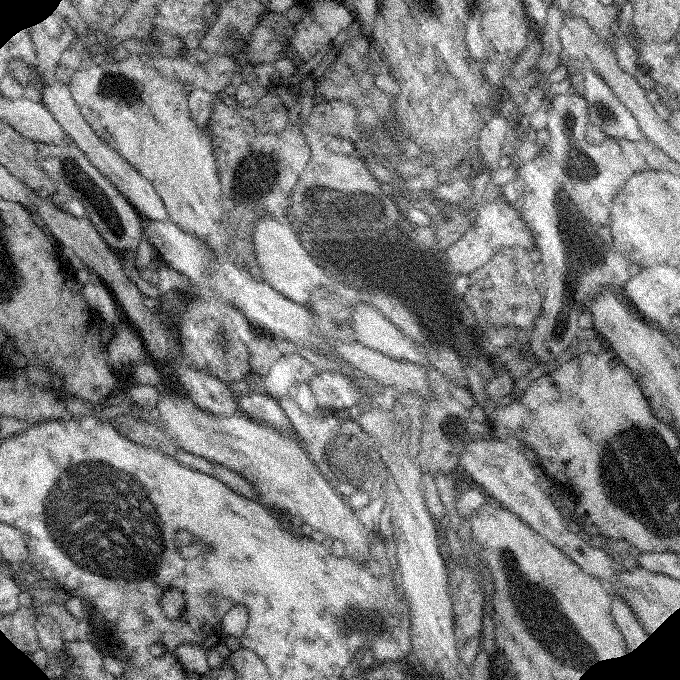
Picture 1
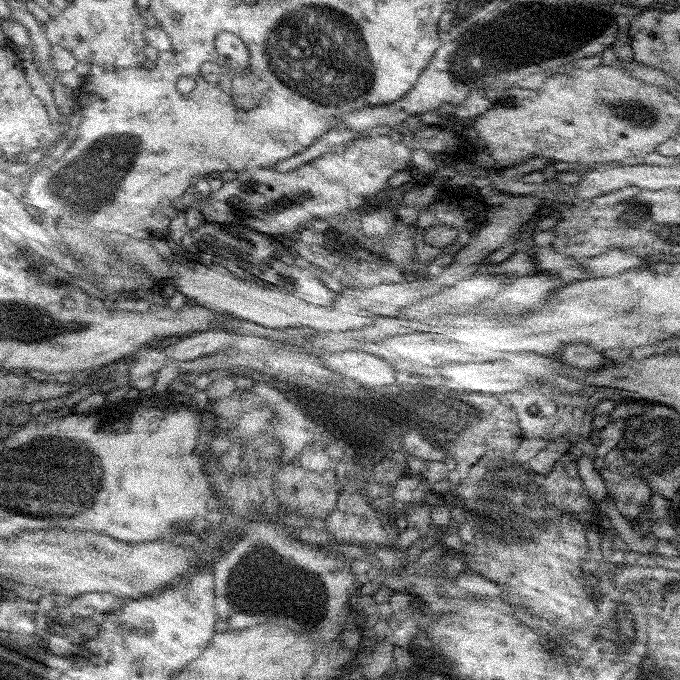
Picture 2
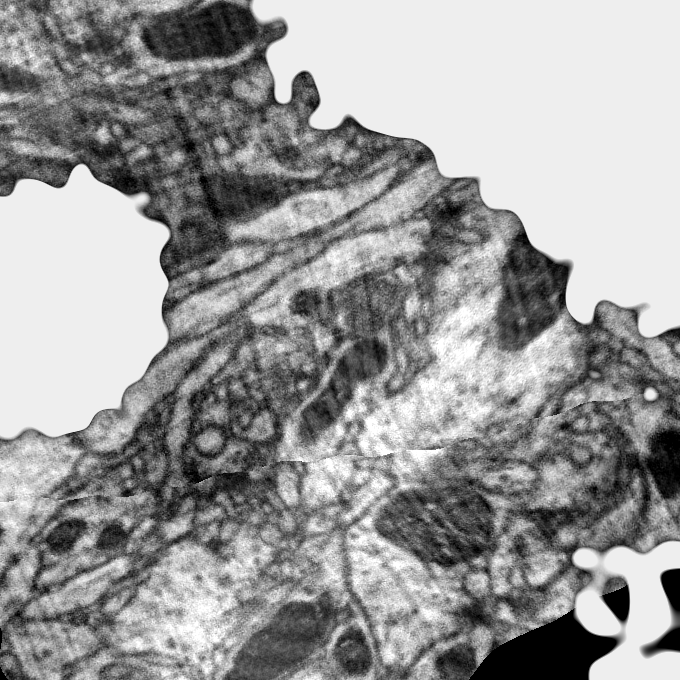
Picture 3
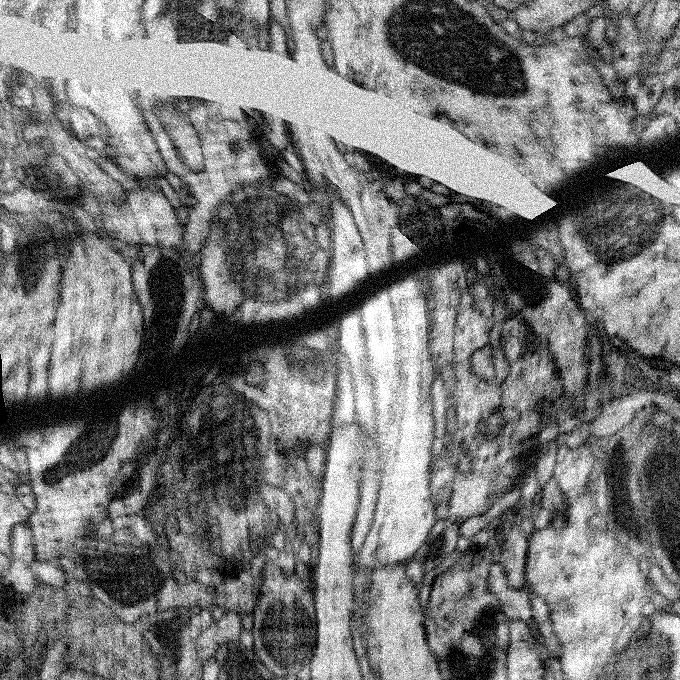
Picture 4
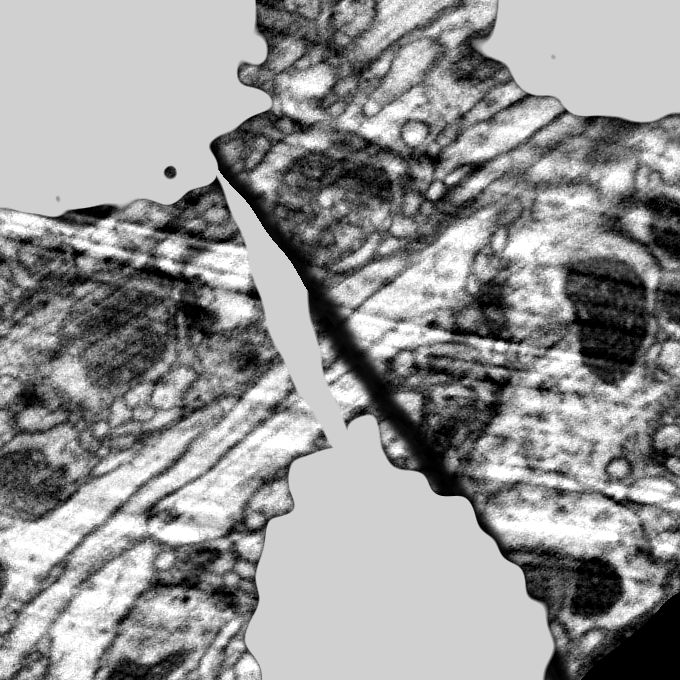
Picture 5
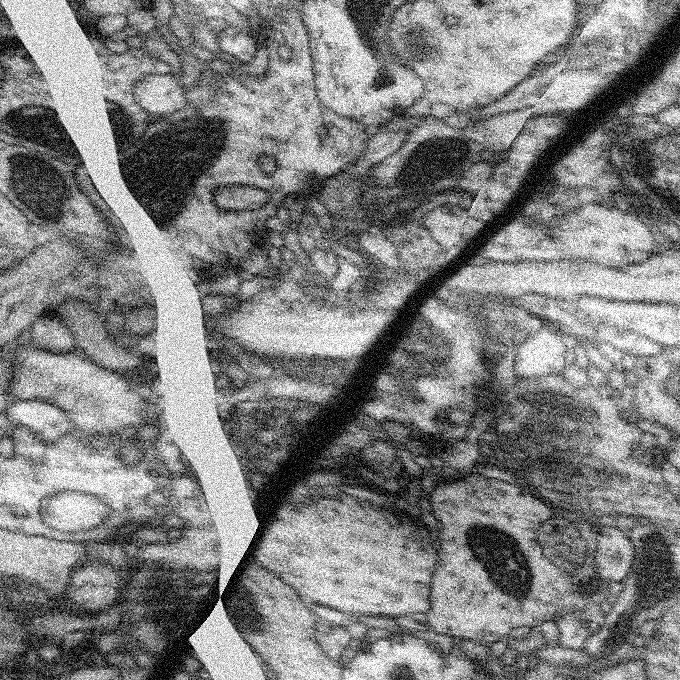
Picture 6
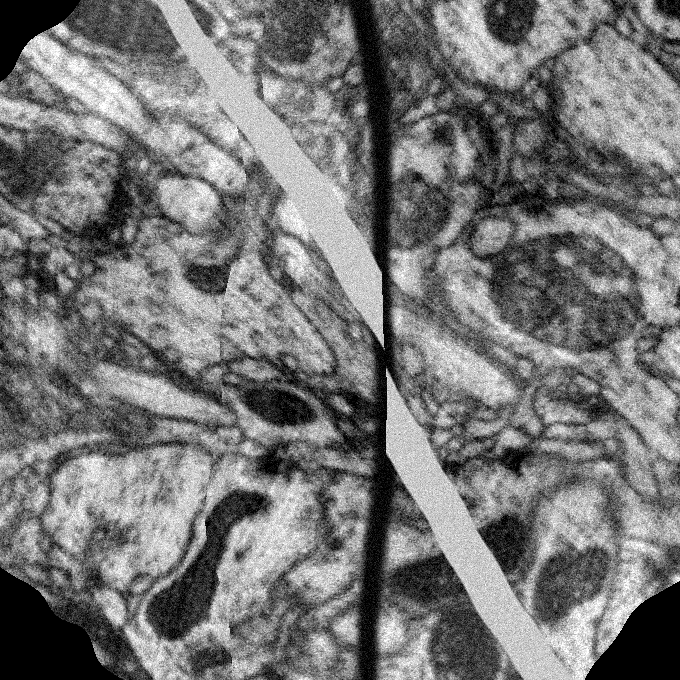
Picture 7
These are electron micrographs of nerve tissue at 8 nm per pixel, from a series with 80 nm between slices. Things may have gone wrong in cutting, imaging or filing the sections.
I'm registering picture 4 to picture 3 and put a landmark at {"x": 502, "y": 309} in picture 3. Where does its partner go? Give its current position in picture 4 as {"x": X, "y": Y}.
{"x": 470, "y": 85}

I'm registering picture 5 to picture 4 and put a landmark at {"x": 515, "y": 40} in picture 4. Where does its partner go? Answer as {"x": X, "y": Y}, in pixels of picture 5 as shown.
{"x": 651, "y": 356}

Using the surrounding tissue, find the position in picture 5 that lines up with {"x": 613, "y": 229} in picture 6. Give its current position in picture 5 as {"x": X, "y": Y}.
{"x": 194, "y": 523}

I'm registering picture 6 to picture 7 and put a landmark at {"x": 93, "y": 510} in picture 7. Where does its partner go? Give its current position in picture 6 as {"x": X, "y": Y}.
{"x": 512, "y": 9}

